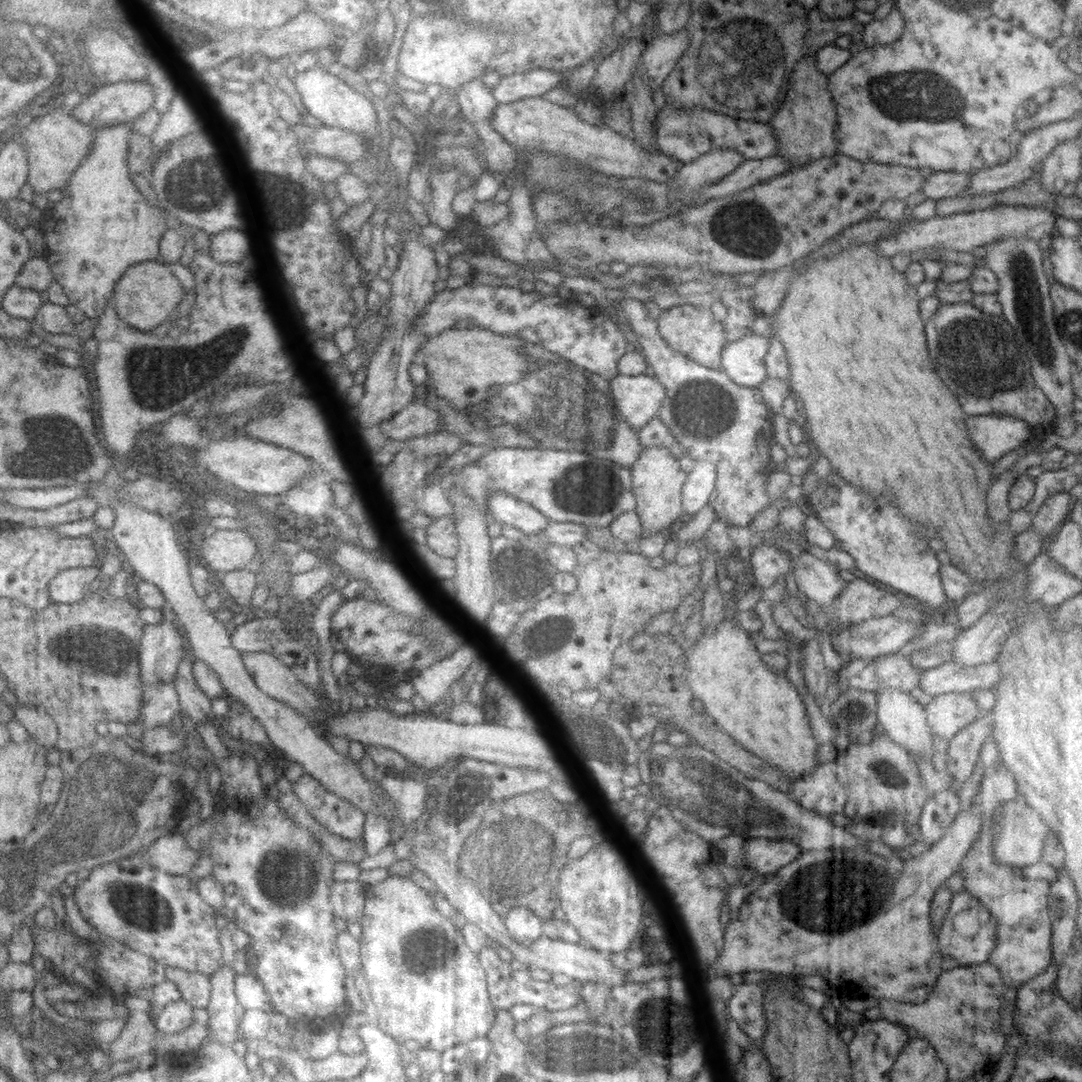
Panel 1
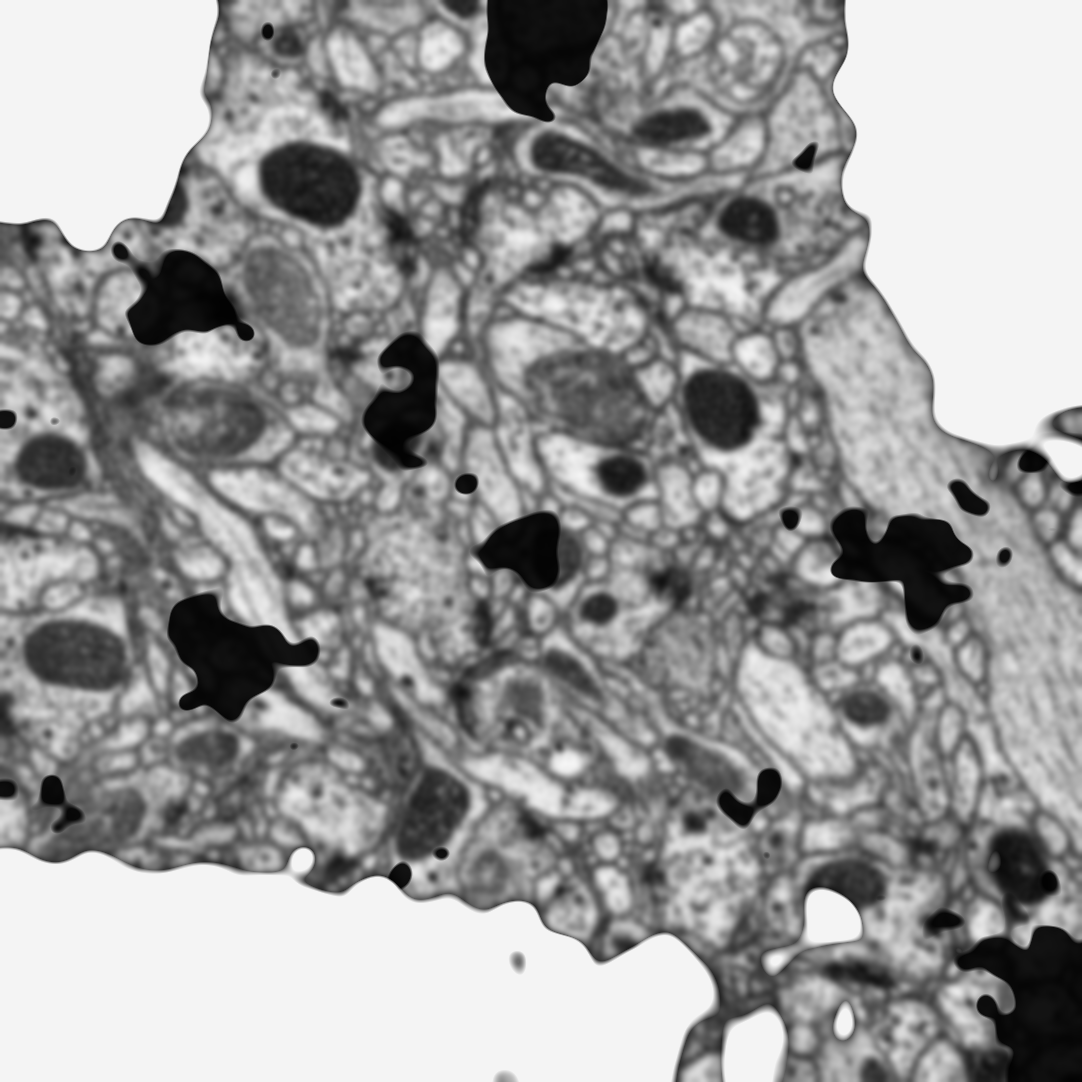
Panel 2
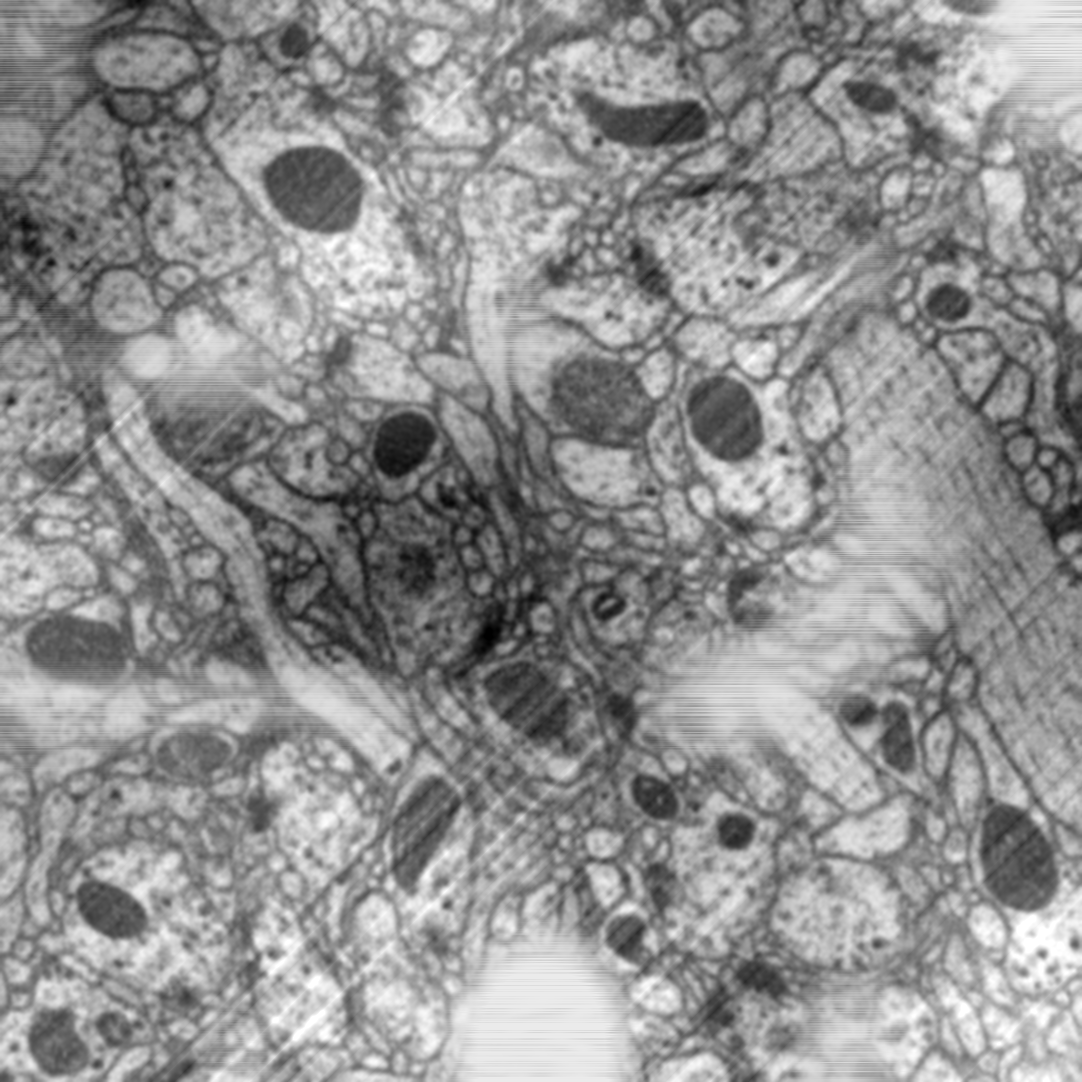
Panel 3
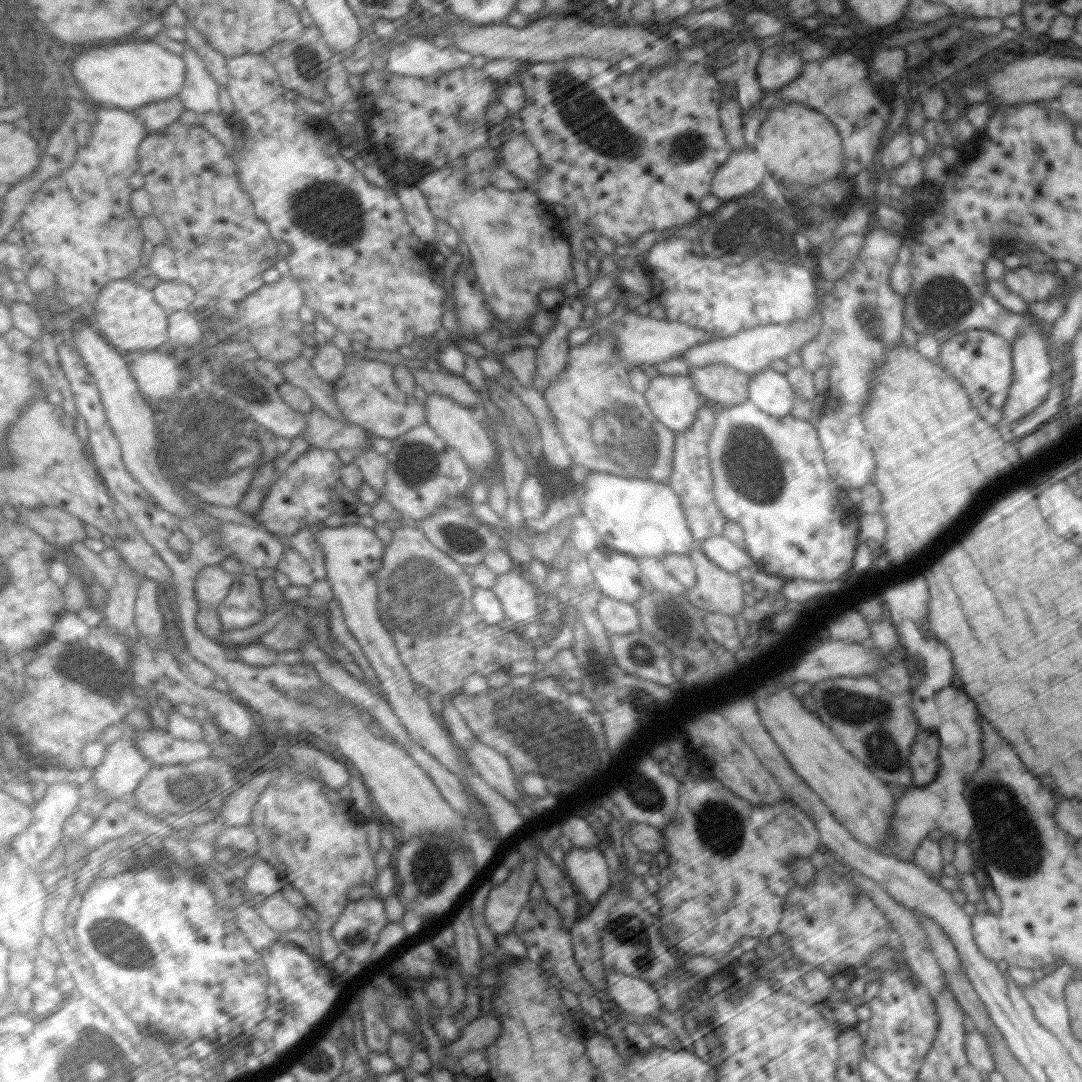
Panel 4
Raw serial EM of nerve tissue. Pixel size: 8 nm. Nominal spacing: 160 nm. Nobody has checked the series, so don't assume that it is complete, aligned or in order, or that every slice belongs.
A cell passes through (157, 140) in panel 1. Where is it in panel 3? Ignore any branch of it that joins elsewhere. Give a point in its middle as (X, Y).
(190, 104)

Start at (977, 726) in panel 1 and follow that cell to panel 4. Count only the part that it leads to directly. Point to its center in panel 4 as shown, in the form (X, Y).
(953, 752)

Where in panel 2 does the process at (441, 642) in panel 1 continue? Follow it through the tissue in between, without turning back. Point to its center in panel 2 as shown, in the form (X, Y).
(323, 629)

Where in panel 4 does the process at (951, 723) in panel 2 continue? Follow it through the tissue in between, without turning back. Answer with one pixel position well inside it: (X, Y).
(923, 763)

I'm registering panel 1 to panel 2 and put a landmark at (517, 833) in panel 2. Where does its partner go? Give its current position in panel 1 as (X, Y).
(546, 816)

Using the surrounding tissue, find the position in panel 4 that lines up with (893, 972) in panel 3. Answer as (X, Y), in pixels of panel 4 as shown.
(890, 979)

